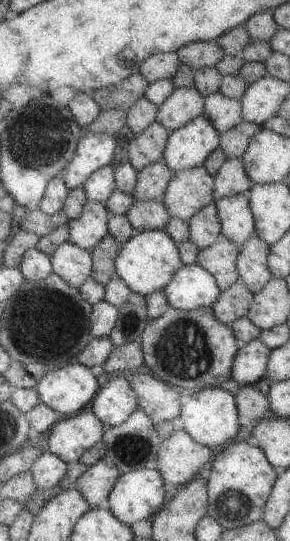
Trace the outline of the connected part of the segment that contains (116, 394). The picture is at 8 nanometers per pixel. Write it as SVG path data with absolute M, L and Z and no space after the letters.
M120 374L104 377L87 409L104 424L114 426L137 408L135 394Z

